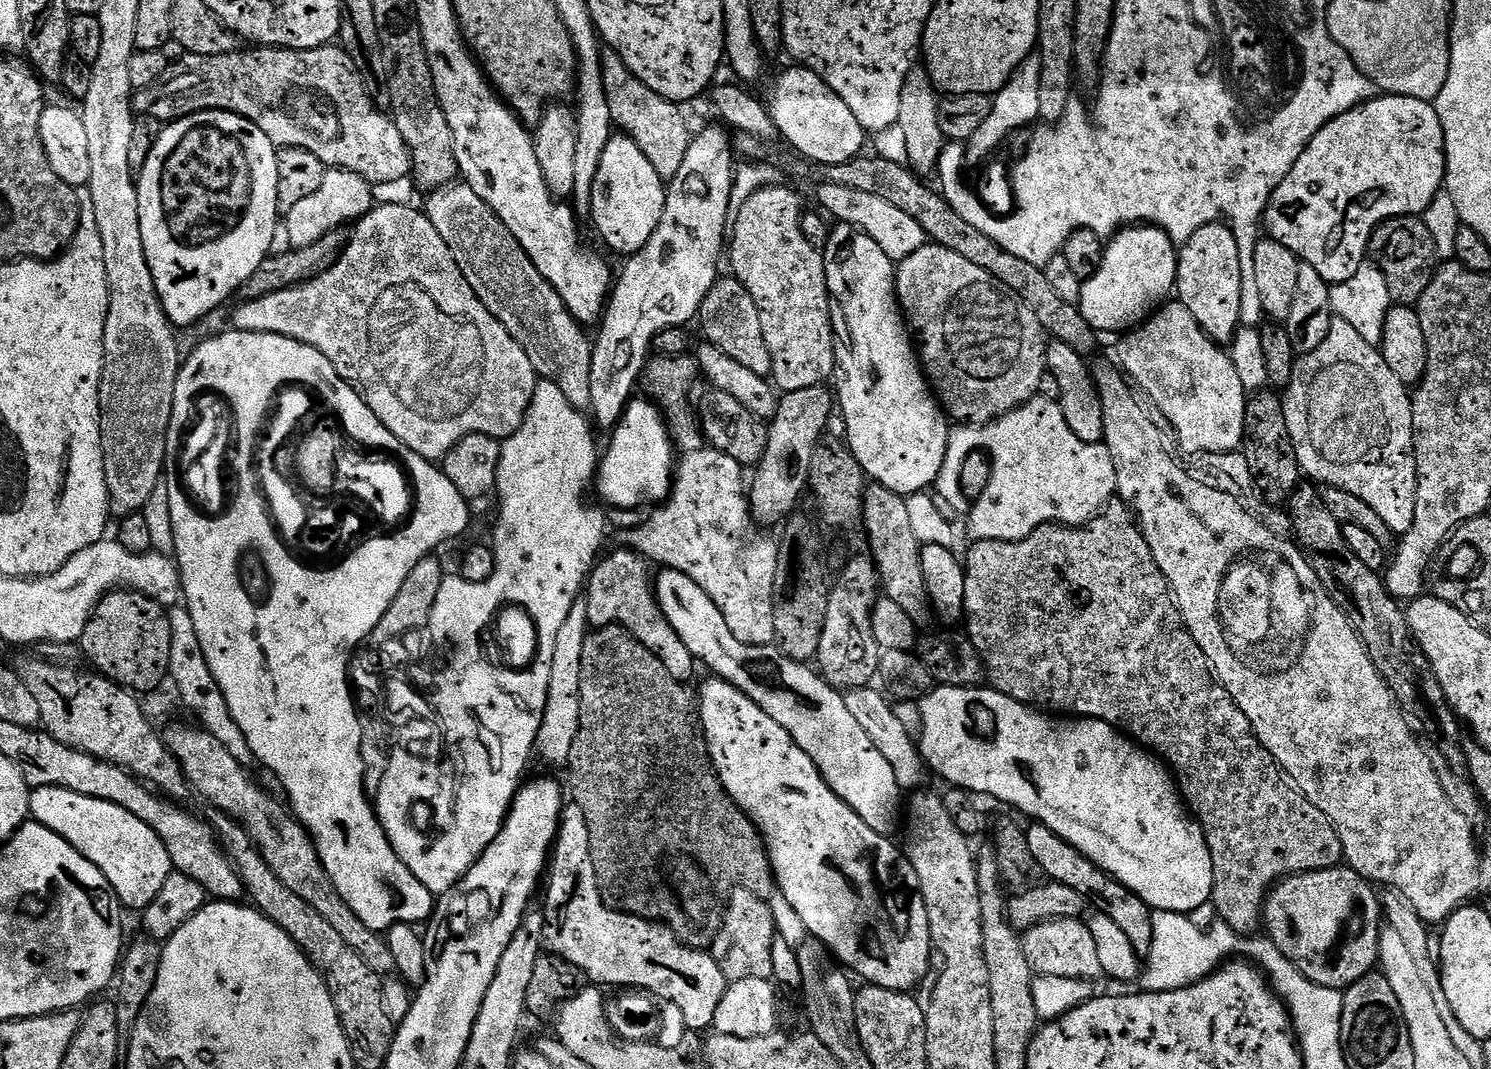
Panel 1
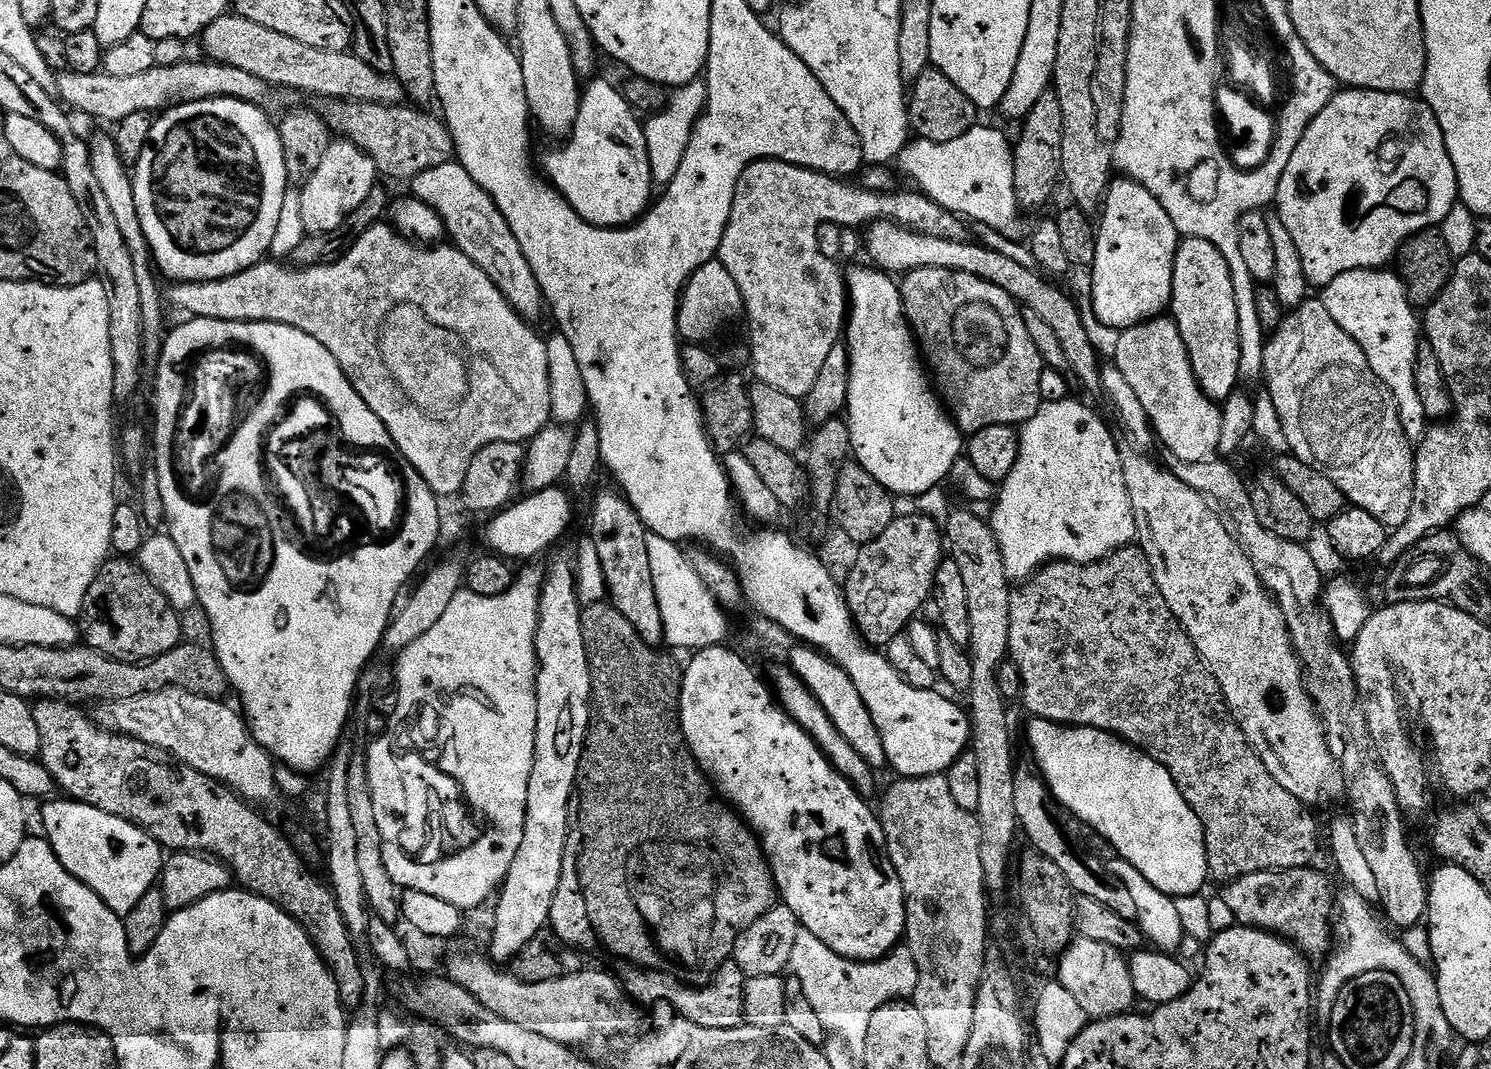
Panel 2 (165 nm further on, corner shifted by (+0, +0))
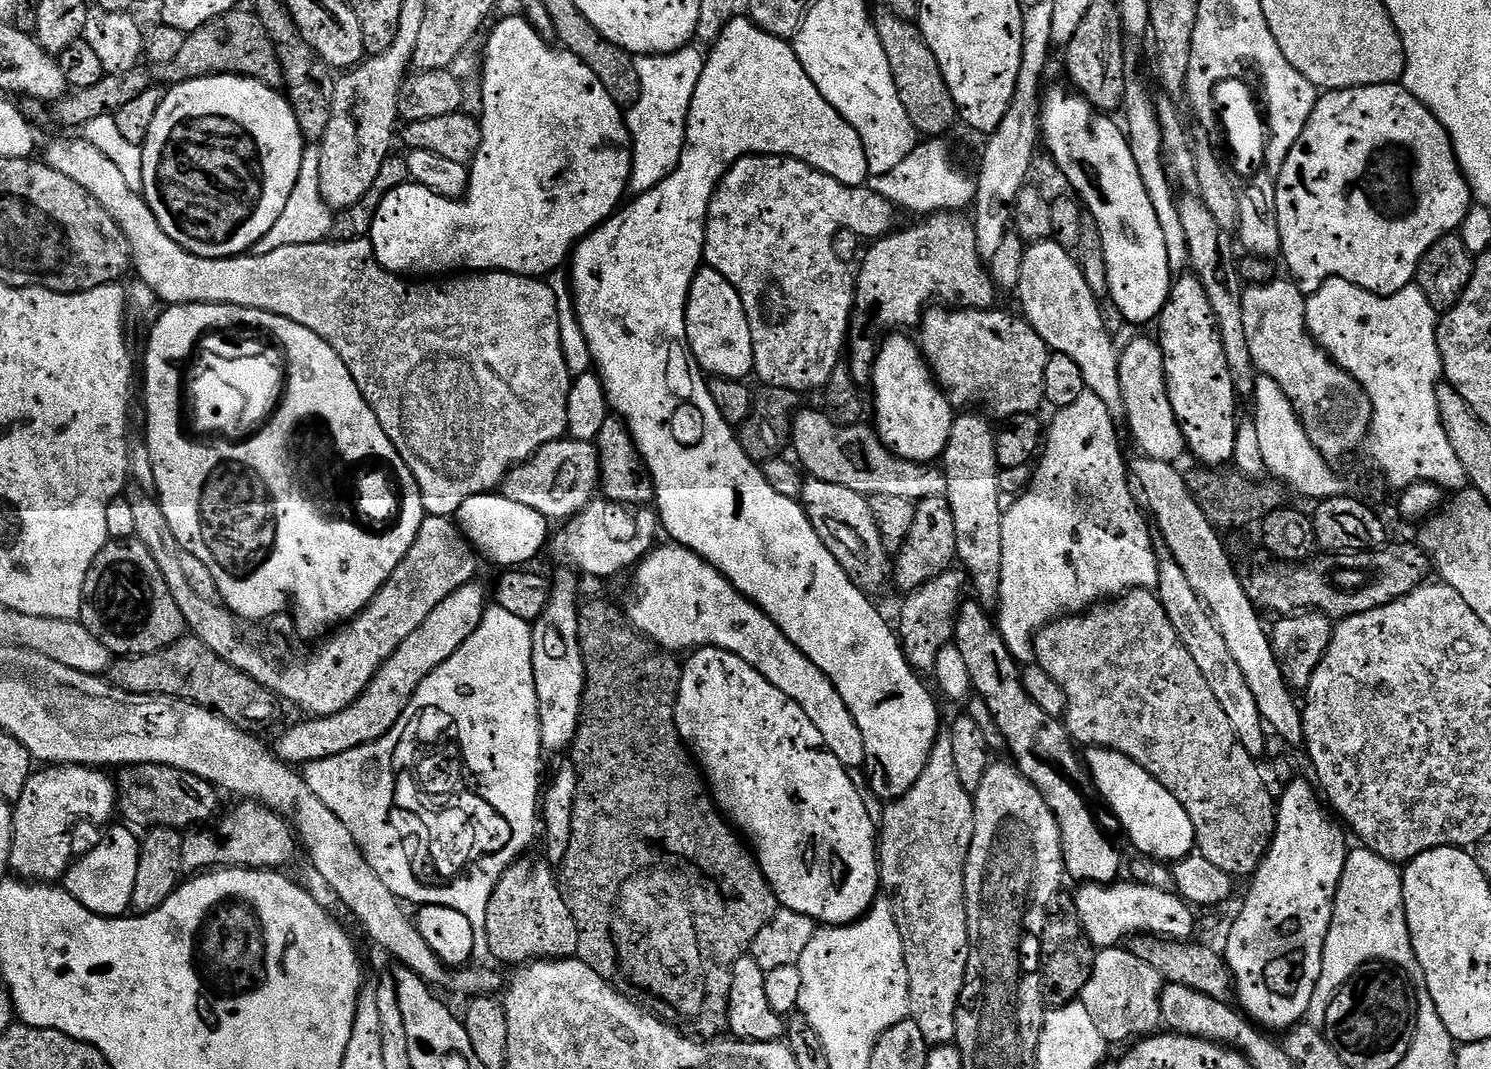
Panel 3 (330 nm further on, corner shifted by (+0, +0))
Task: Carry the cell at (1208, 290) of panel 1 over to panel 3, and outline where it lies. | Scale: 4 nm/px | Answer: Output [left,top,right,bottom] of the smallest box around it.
[1158,274,1238,468]

